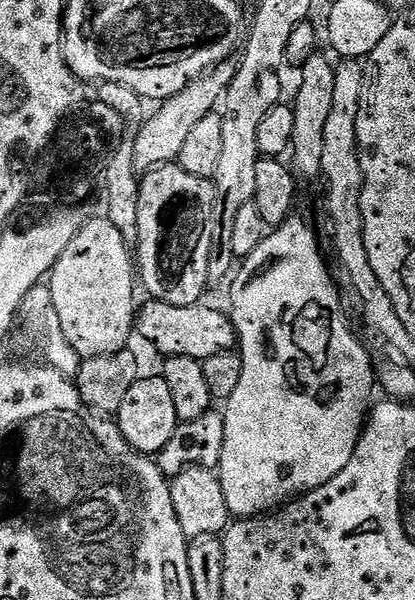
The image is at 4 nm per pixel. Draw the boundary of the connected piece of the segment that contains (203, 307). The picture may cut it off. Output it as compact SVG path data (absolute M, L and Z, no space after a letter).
M147 299L138 306L137 309L137 333L144 337L157 352L163 353L164 358L176 357L177 355L189 355L189 359L204 361L218 353L225 353L234 350L237 345L235 328L231 322L230 316L219 309L210 309L207 303L190 305L189 307L177 307L164 301Z

